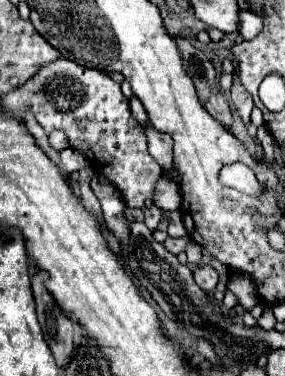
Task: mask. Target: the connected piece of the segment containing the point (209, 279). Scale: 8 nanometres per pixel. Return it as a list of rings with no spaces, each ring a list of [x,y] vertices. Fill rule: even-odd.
[[[200,266],[200,268],[196,268],[196,270],[194,270],[194,278],[196,278],[196,284],[198,284],[206,294],[214,292],[214,288],[216,288],[216,284],[218,284],[218,274],[216,274],[216,270],[214,270],[212,266]]]

